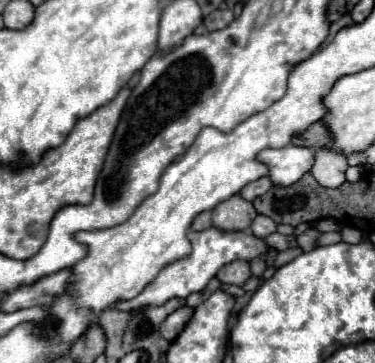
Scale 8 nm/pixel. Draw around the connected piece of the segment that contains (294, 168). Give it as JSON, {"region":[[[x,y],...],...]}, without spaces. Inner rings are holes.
{"region":[[[290,144],[284,148],[266,148],[258,154],[258,160],[270,168],[268,176],[276,186],[290,186],[312,168],[314,154],[312,148]]]}

